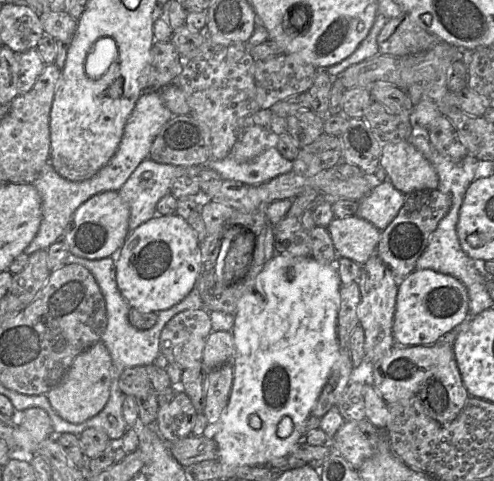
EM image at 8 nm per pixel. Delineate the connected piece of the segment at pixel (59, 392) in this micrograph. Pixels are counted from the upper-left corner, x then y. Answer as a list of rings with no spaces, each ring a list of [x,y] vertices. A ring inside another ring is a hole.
[[[100,340],[80,353],[61,381],[45,395],[54,411],[65,421],[79,424],[97,415],[110,396],[112,359]]]

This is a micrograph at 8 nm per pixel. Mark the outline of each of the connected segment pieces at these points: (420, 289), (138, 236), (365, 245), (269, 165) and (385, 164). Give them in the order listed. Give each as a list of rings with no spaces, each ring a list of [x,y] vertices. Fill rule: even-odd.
[[[415,269],[399,280],[392,332],[400,346],[432,345],[469,317],[466,287],[457,278],[432,269]]]
[[[177,214],[155,215],[131,231],[115,257],[116,283],[131,308],[160,312],[183,300],[195,287],[201,243],[187,220]]]
[[[358,215],[334,217],[328,225],[338,257],[349,258],[364,265],[376,252],[381,231]]]
[[[267,147],[250,161],[239,162],[230,155],[221,160],[210,159],[205,166],[218,172],[223,180],[236,180],[248,185],[263,184],[294,171],[294,162],[284,158],[274,147]]]
[[[407,140],[383,144],[380,165],[386,170],[388,180],[394,187],[406,195],[438,188],[439,178],[435,168]]]

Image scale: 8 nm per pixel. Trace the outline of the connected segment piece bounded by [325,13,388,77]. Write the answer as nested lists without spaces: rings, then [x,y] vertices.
[[[378,13],[367,37],[359,44],[356,50],[343,61],[325,68],[325,71],[329,75],[337,77],[348,67],[378,55],[380,52],[377,38],[387,21],[388,19],[384,15]]]

